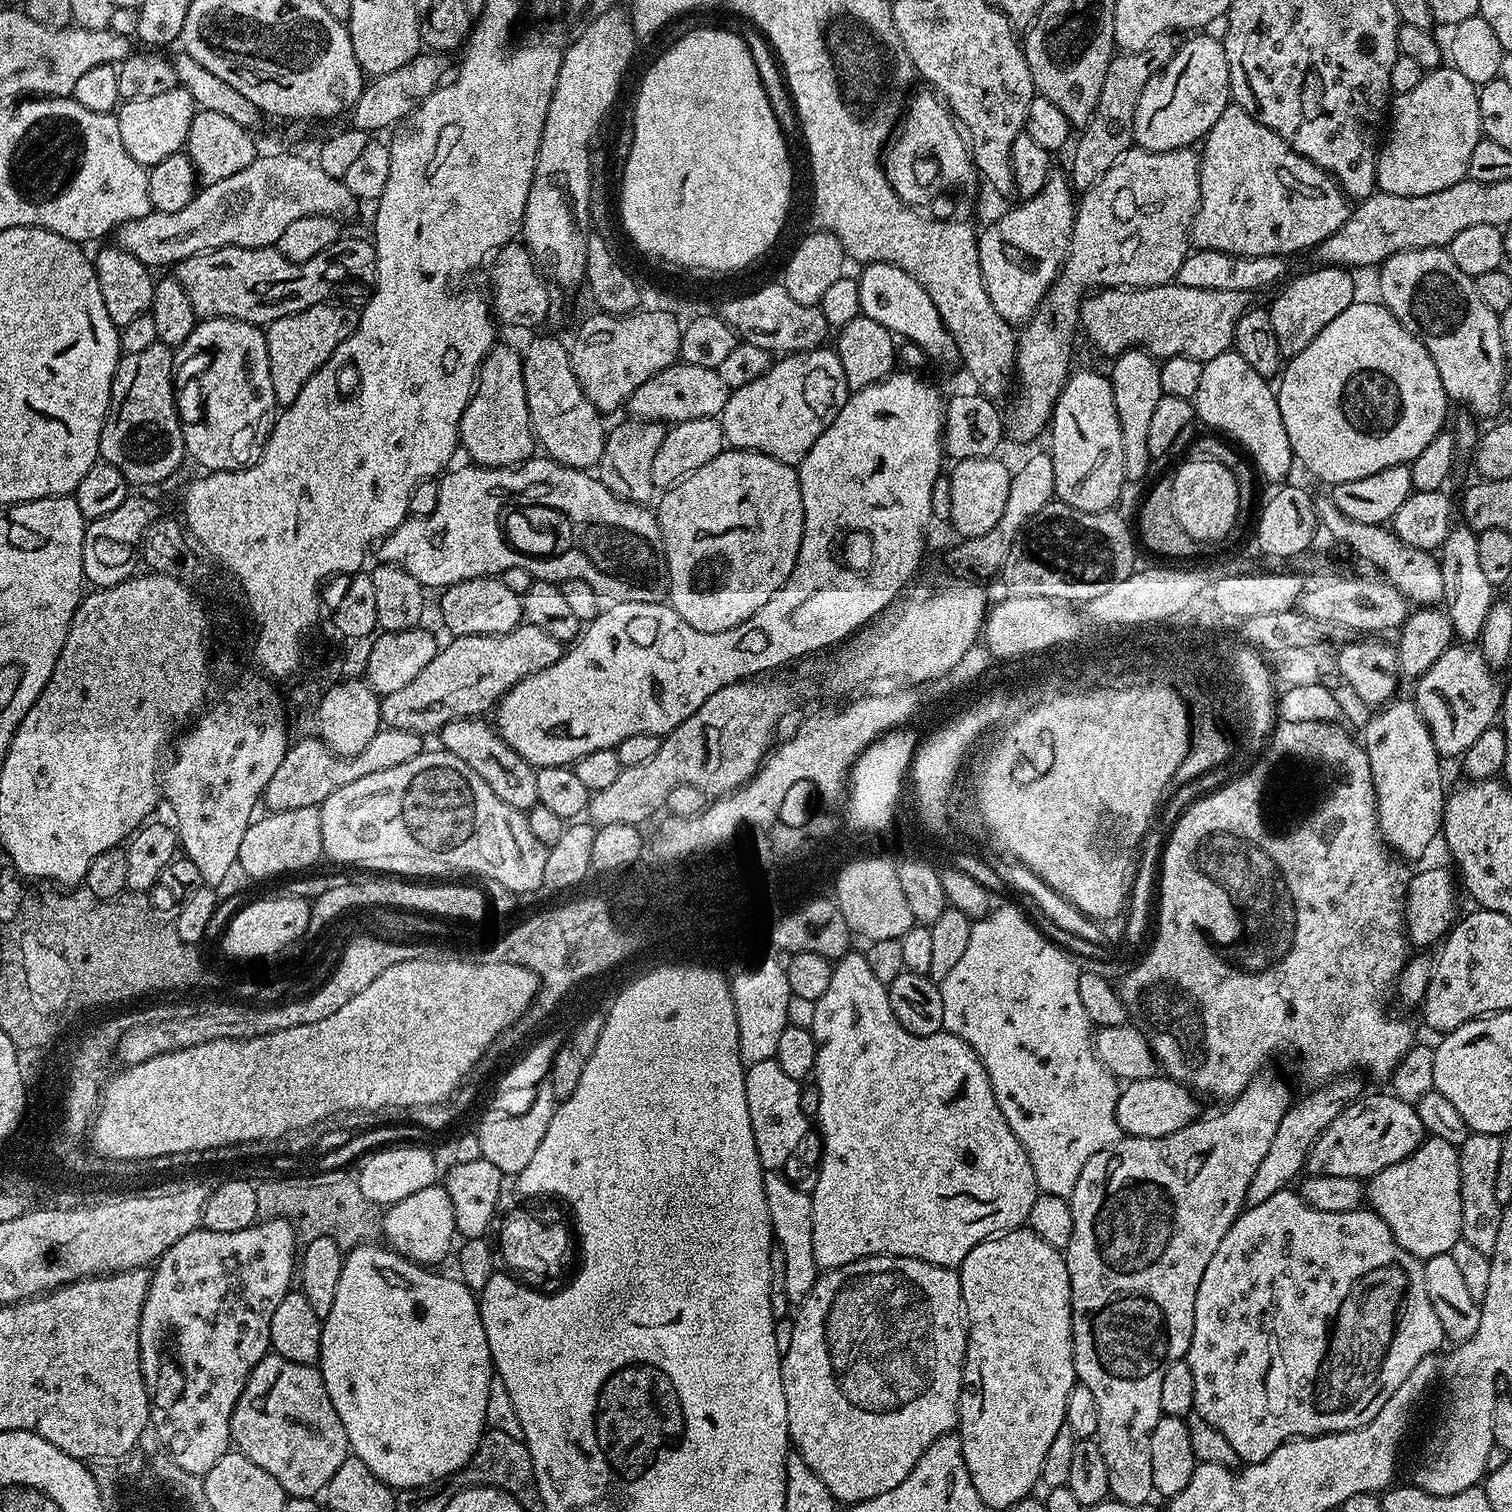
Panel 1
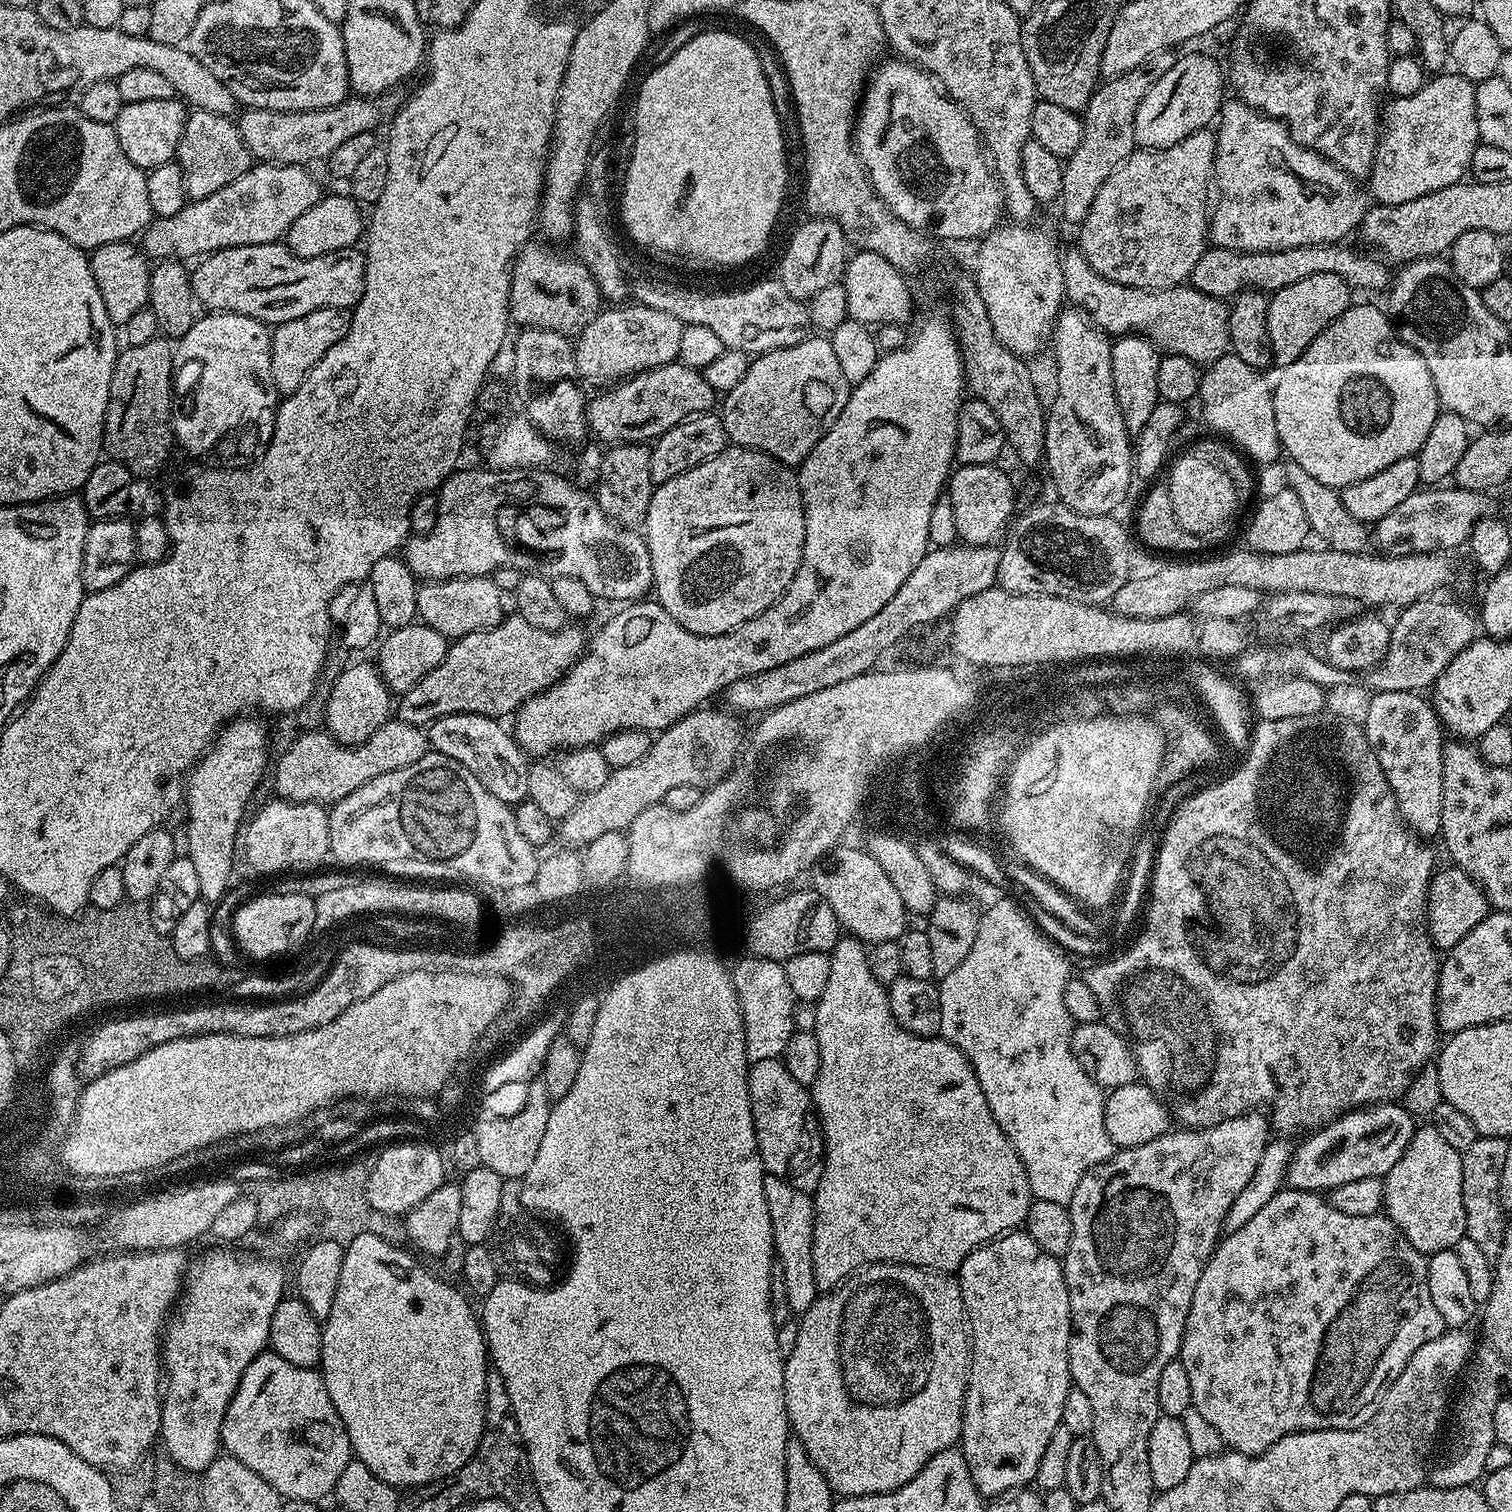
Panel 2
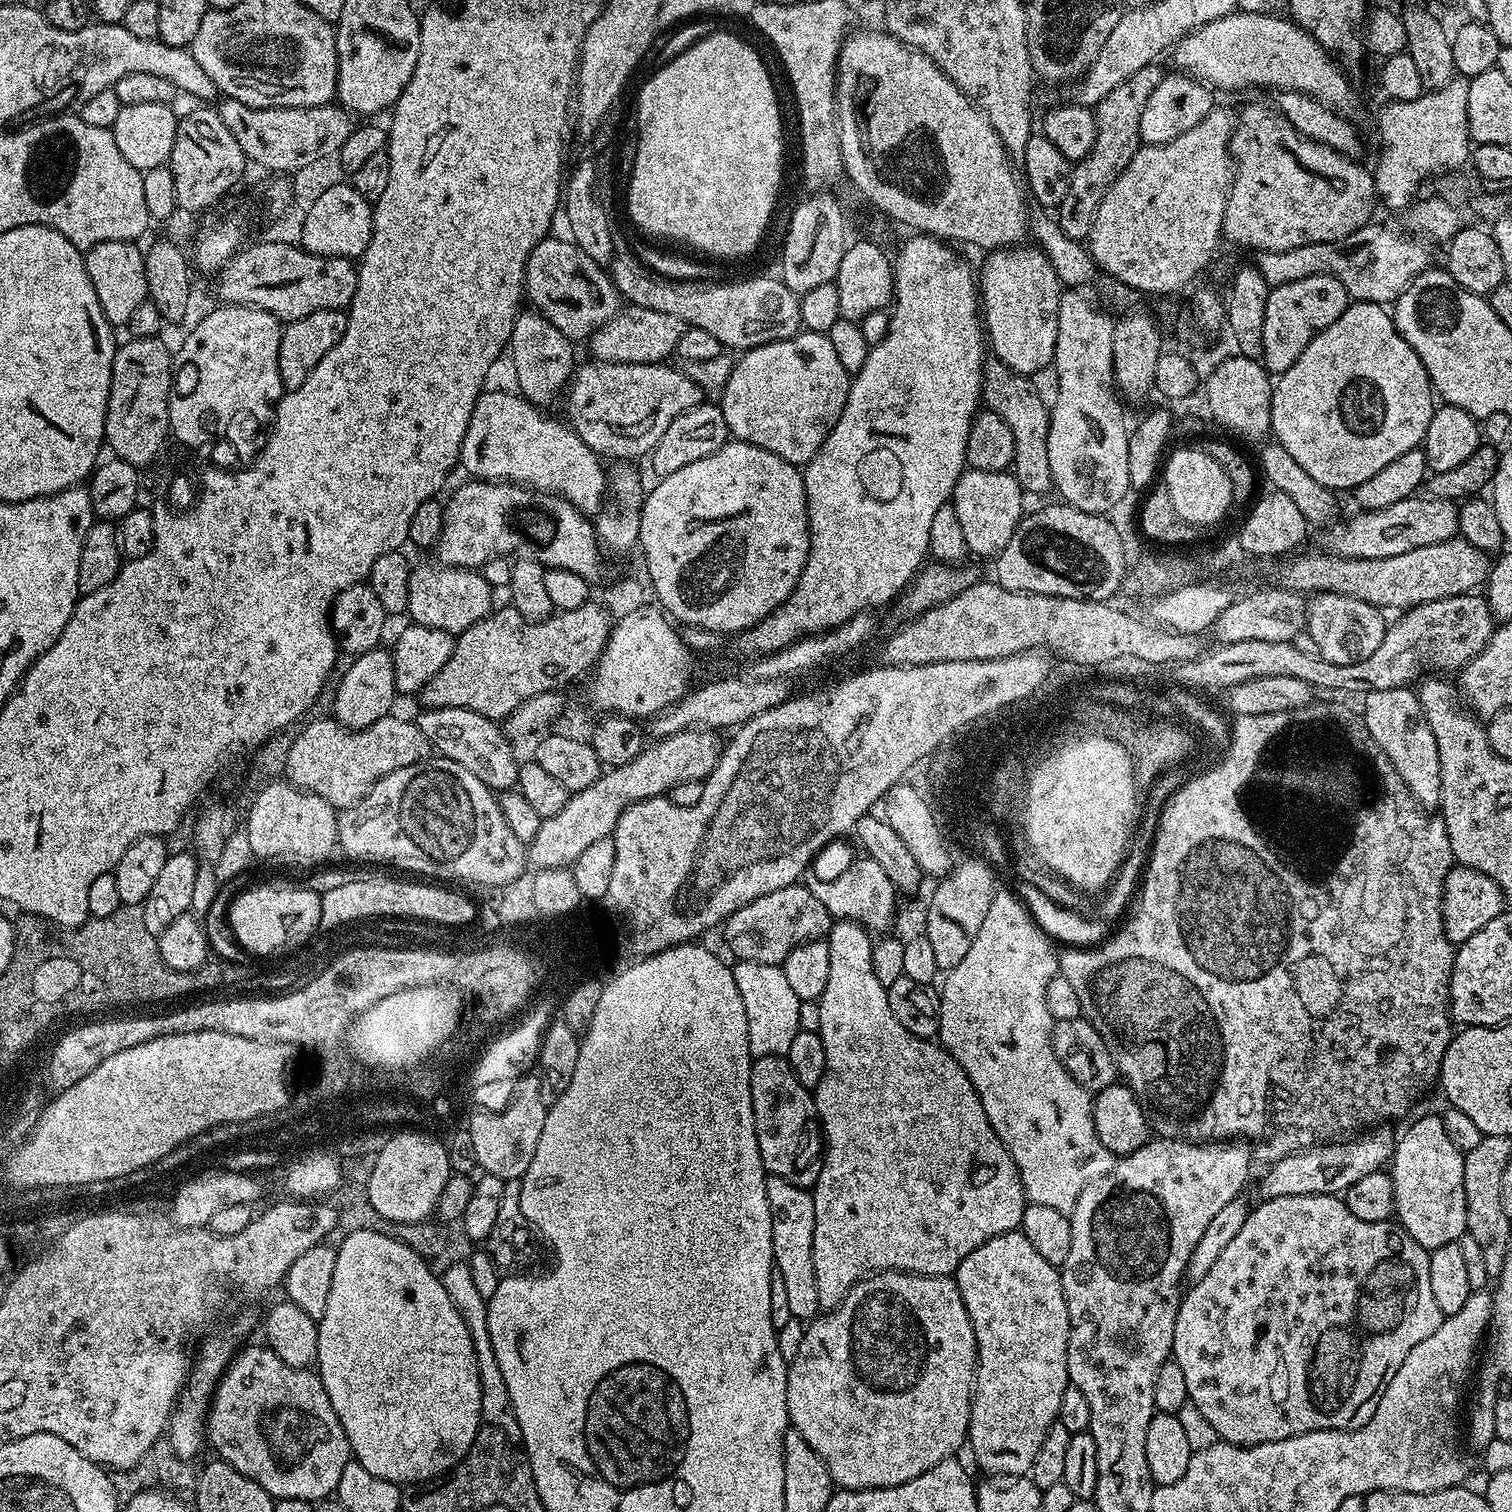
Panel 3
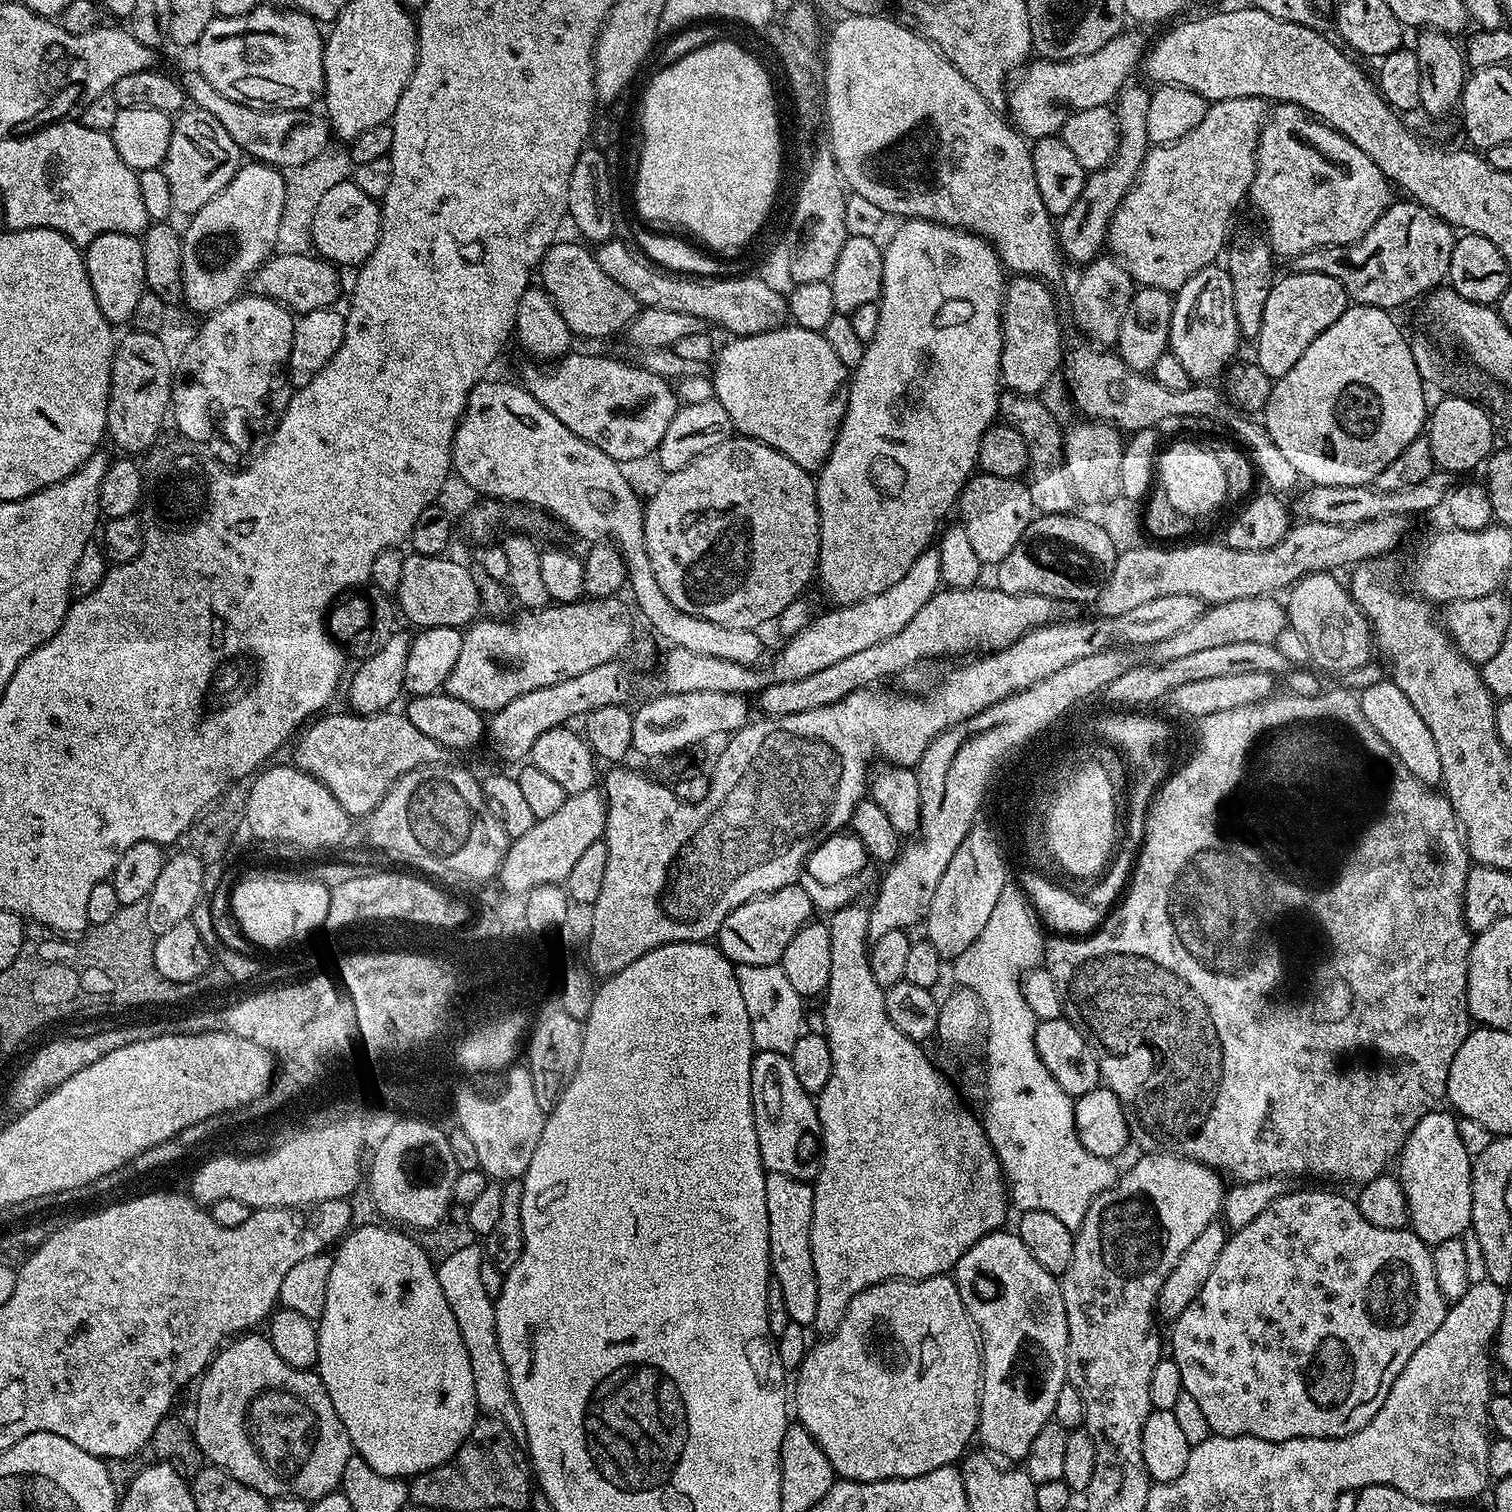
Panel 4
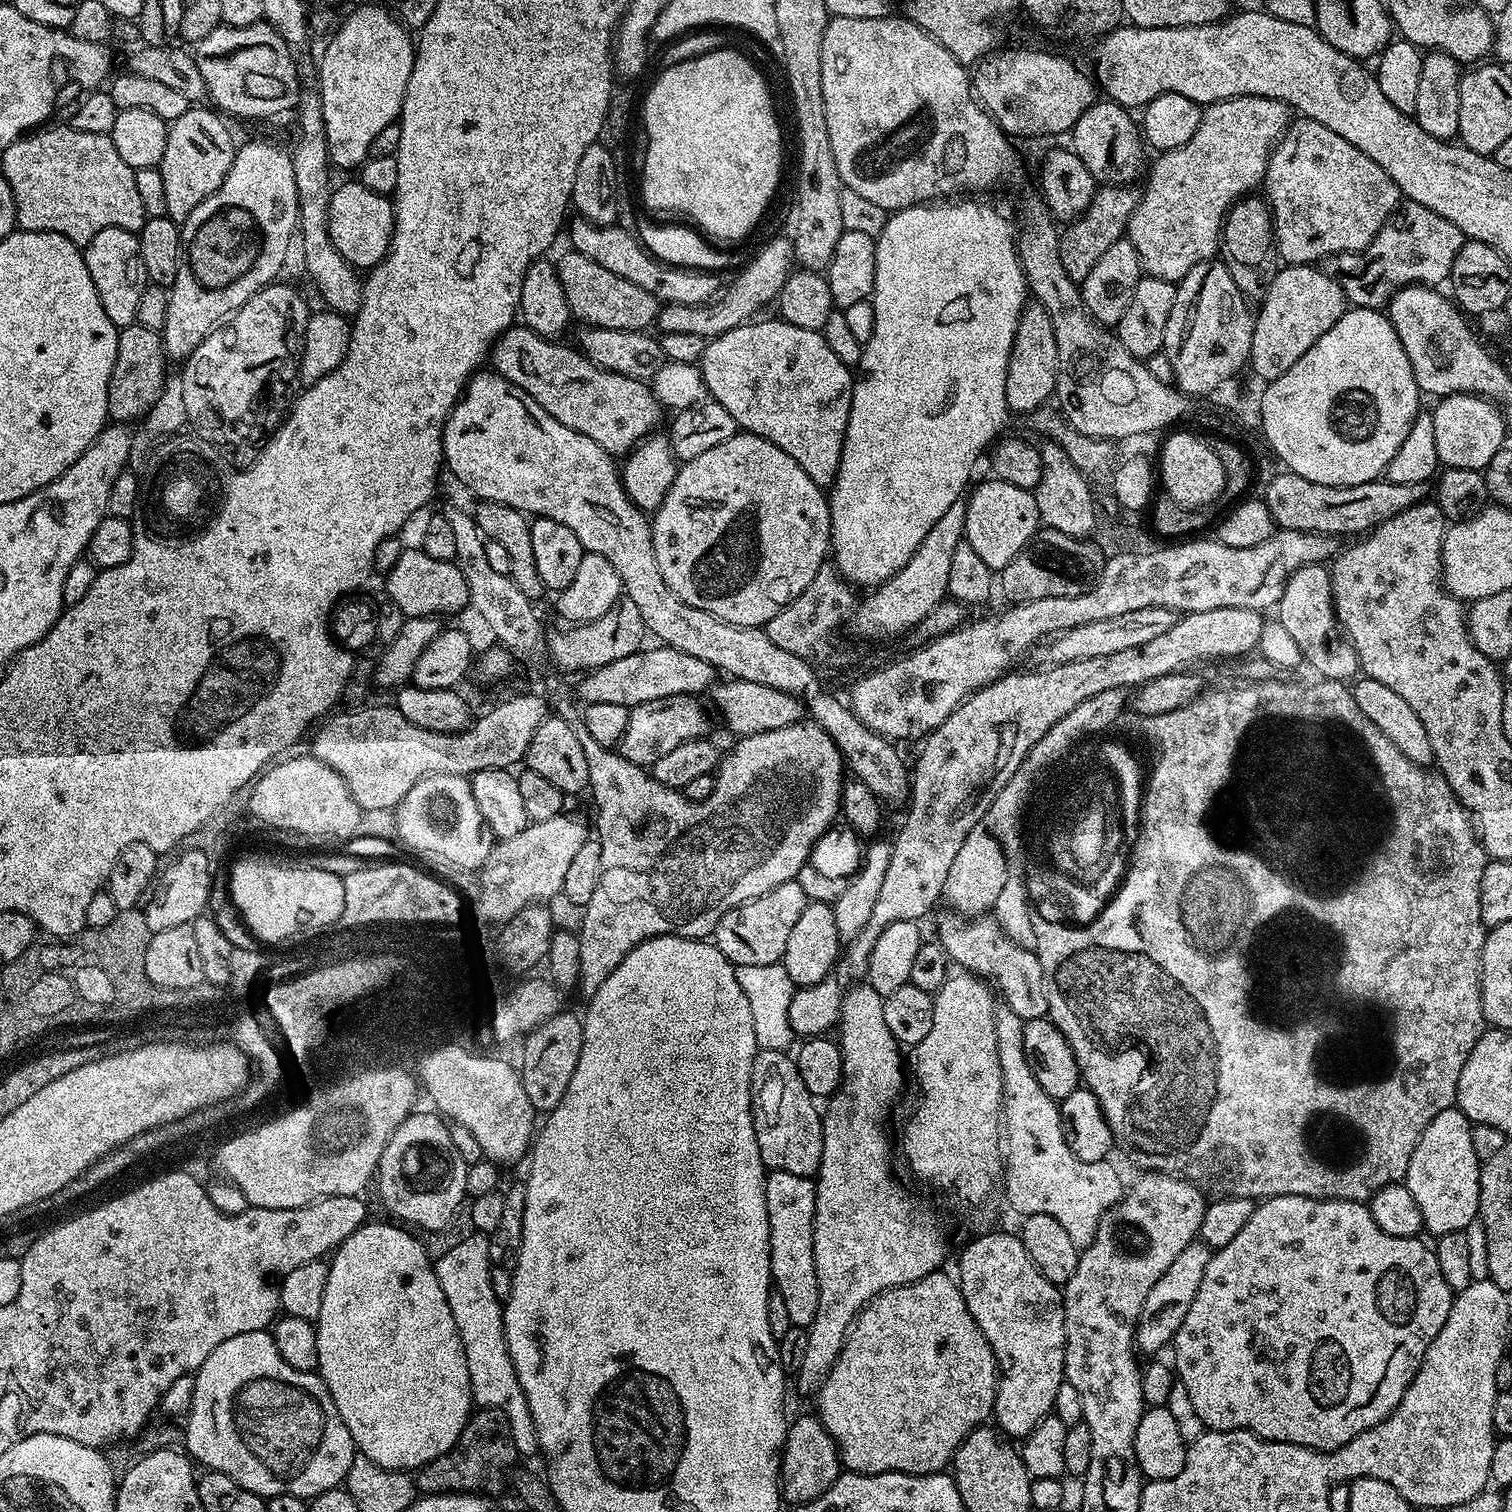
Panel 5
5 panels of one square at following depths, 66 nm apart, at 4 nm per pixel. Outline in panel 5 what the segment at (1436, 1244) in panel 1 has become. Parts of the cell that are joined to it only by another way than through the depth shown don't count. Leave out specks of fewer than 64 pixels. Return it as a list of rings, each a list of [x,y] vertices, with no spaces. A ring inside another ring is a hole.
[[[1458,1107],[1442,1110],[1438,1118],[1422,1130],[1422,1138],[1418,1138],[1418,1146],[1414,1146],[1414,1154],[1410,1154],[1410,1166],[1406,1166],[1403,1184],[1414,1194],[1414,1202],[1418,1202],[1418,1210],[1422,1210],[1423,1231],[1429,1232],[1432,1238],[1451,1232],[1463,1232],[1469,1228],[1480,1215],[1480,1165],[1481,1160],[1474,1152],[1471,1120]]]

